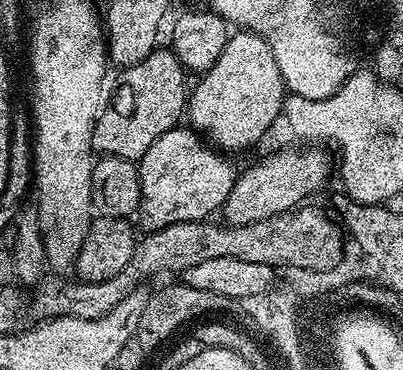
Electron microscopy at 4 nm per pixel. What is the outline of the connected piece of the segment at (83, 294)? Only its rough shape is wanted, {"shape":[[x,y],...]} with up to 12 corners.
{"shape":[[302,204],[243,226],[151,230],[108,280],[35,285],[34,320],[96,320],[204,260],[341,267],[343,227]]}

